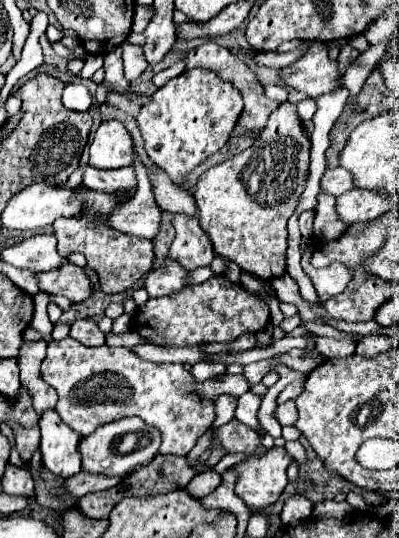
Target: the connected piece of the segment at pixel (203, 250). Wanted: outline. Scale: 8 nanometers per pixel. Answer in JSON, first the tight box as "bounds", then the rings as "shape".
{"bounds":[170,215,214,271],"shape":[[[174,215],[176,239],[170,247],[170,257],[174,257],[182,267],[194,271],[198,267],[210,267],[214,259],[214,249],[210,237],[200,229],[196,217]]]}

